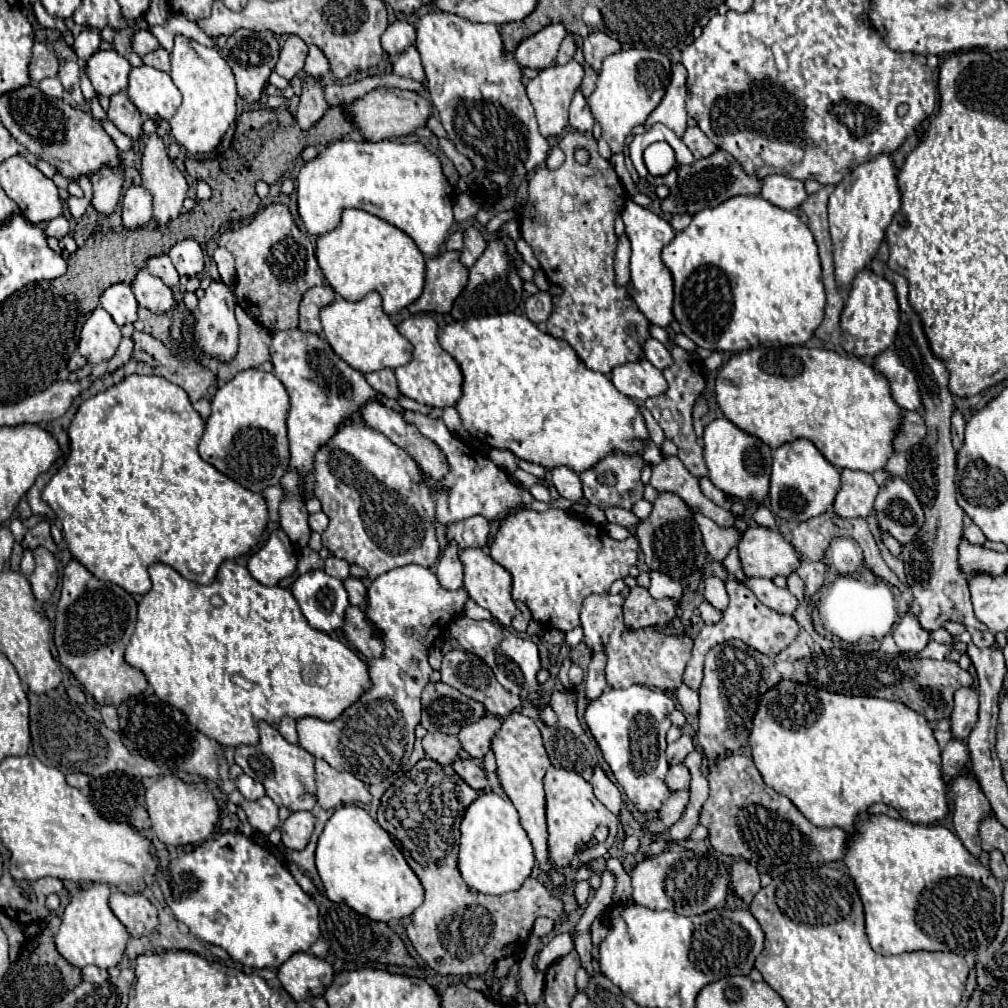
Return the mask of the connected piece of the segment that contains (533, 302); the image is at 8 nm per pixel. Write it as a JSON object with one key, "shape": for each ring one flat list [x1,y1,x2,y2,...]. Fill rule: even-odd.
{"shape":[[537,293,531,295,525,303,525,313,533,323,545,323,553,311,551,295,549,293]]}

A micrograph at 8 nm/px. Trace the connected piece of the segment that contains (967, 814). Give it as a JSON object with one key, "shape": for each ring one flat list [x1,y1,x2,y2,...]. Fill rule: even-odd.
{"shape":[[963,775,953,783,953,797,955,797,955,813,953,813,953,827,965,849,979,859,981,847,977,841,979,823,991,815,991,807,987,797,983,795,979,783,973,775]]}

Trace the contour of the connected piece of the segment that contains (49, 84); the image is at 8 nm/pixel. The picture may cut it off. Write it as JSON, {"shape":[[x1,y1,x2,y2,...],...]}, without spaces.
{"shape":[[43,79,41,83,39,83,39,89,45,93,45,95,49,95,49,97,63,97,63,87,61,87,61,83,59,83,59,79]]}

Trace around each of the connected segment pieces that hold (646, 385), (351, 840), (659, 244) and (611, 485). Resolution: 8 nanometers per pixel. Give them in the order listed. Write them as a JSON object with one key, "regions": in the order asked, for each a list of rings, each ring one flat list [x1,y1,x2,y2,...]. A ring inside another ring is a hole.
{"regions":[[[647,359,613,367,611,381,623,395,637,401,645,401,667,391,667,381,663,373,655,369]],[[357,805,339,807,319,835,315,863,325,893,333,903,345,903,373,921,411,915,423,903,423,887,389,833]],[[627,201,625,211,621,213,623,223,625,223,625,235,631,243,631,297,637,305,637,309,645,315,645,319,651,325,667,327,673,319,673,279,669,269,661,263,661,251,665,245,673,241,675,231,671,225,661,219,659,215,651,213,645,207,639,207,635,201]],[[615,449,611,451,605,459,601,459,597,465,591,469,583,471,581,483,583,483,583,495,587,497,589,503,597,507,623,507,631,509,631,505,639,499,643,499,643,483,641,483,641,467,643,467,643,457,637,455,625,455,623,451]]]}

